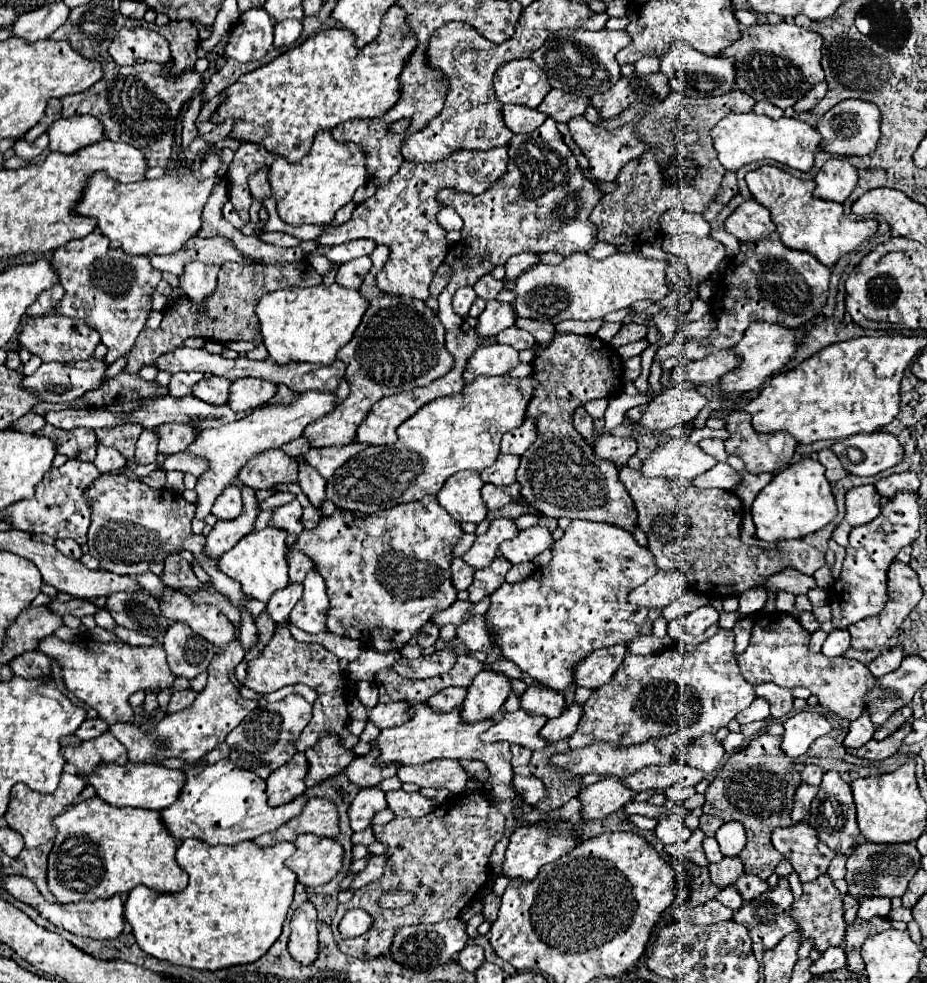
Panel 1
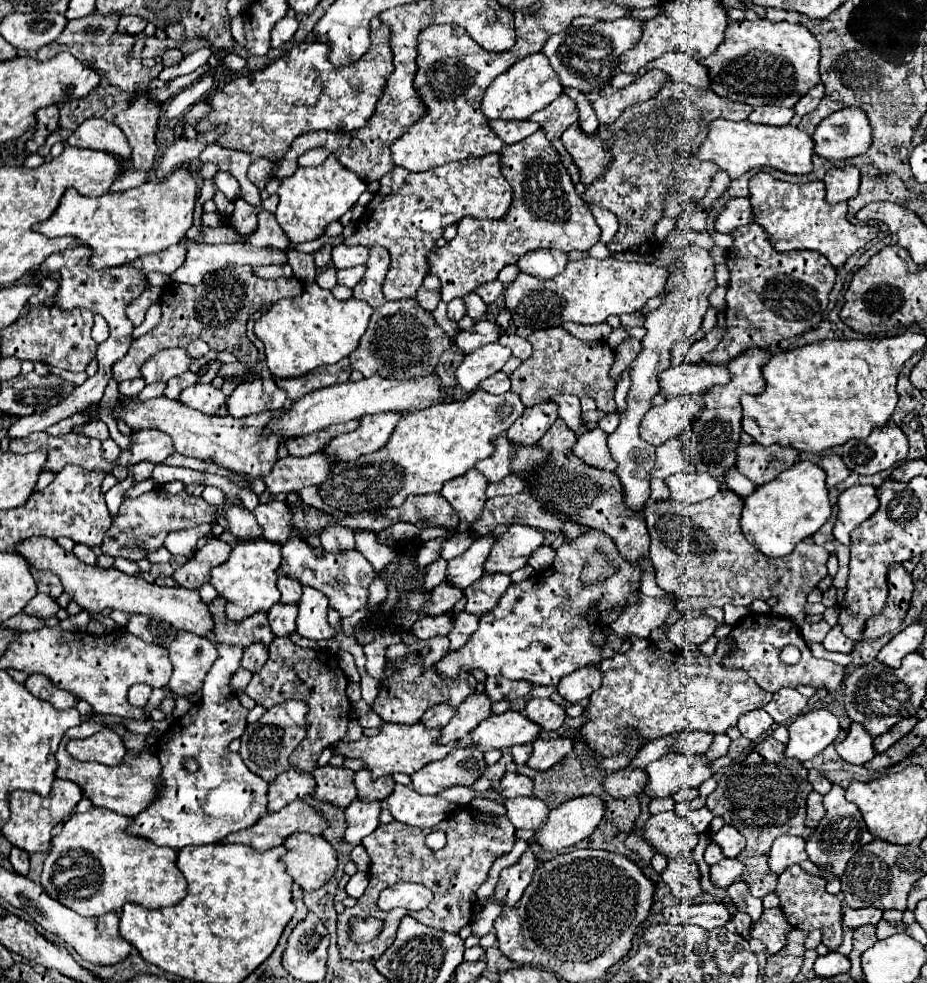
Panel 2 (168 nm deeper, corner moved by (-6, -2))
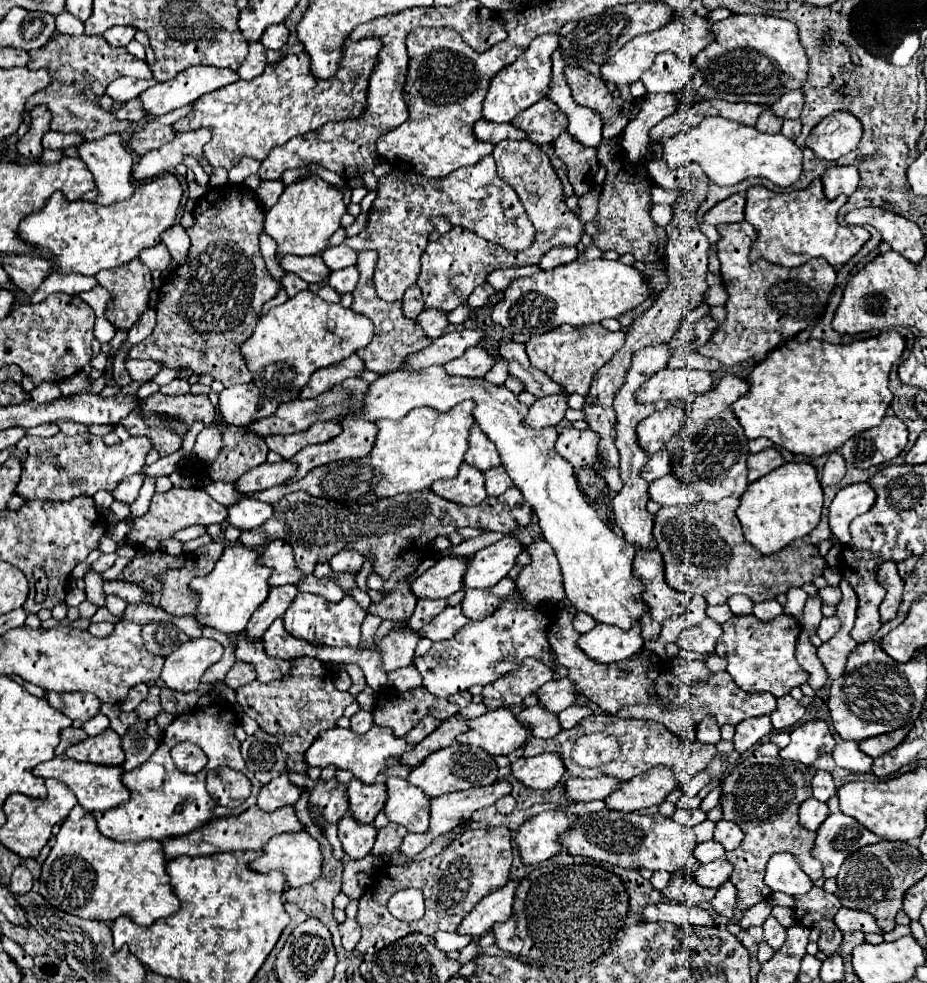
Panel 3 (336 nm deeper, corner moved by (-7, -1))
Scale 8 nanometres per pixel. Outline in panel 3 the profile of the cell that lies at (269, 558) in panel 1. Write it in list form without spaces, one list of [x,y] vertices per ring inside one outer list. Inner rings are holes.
[[[234,544],[224,550],[220,560],[216,562],[216,568],[202,578],[194,578],[190,582],[190,590],[198,598],[196,606],[196,620],[200,626],[216,628],[222,634],[240,634],[244,626],[248,624],[248,618],[254,614],[256,606],[264,602],[268,596],[268,576],[272,574],[266,566],[260,566],[256,558],[260,552],[244,548],[240,544]]]

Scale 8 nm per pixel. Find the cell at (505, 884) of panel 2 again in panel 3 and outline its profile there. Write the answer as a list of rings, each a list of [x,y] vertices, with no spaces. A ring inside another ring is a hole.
[[[510,880],[504,888],[488,894],[484,902],[480,902],[456,928],[456,934],[466,934],[472,938],[480,938],[488,932],[492,932],[492,926],[498,922],[506,922],[512,914],[512,902],[514,902],[514,890],[518,882]]]

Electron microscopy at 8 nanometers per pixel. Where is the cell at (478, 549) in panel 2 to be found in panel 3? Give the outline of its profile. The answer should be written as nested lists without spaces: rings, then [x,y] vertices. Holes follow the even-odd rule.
[[[440,558],[432,568],[422,572],[410,586],[412,594],[418,600],[434,600],[434,598],[448,598],[462,588],[464,576],[464,558]]]

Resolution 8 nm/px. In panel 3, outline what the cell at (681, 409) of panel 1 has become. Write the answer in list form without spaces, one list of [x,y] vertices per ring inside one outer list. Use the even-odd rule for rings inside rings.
[[[670,404],[666,410],[654,412],[652,416],[638,422],[636,434],[640,448],[648,454],[662,450],[664,444],[684,426],[684,414],[684,408]]]

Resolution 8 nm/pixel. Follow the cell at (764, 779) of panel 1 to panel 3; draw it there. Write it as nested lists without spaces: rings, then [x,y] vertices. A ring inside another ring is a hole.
[[[768,740],[760,742],[740,760],[740,764],[734,766],[734,770],[722,782],[720,804],[724,810],[724,820],[734,820],[746,834],[736,850],[726,852],[726,860],[734,866],[730,882],[736,886],[738,896],[738,904],[734,908],[736,920],[740,920],[750,906],[766,900],[766,886],[762,878],[770,856],[778,852],[794,854],[810,880],[822,878],[822,866],[812,856],[816,834],[804,830],[798,824],[800,804],[812,798],[812,774],[806,766],[800,766],[800,762],[780,758],[778,752],[780,748],[776,744]]]

